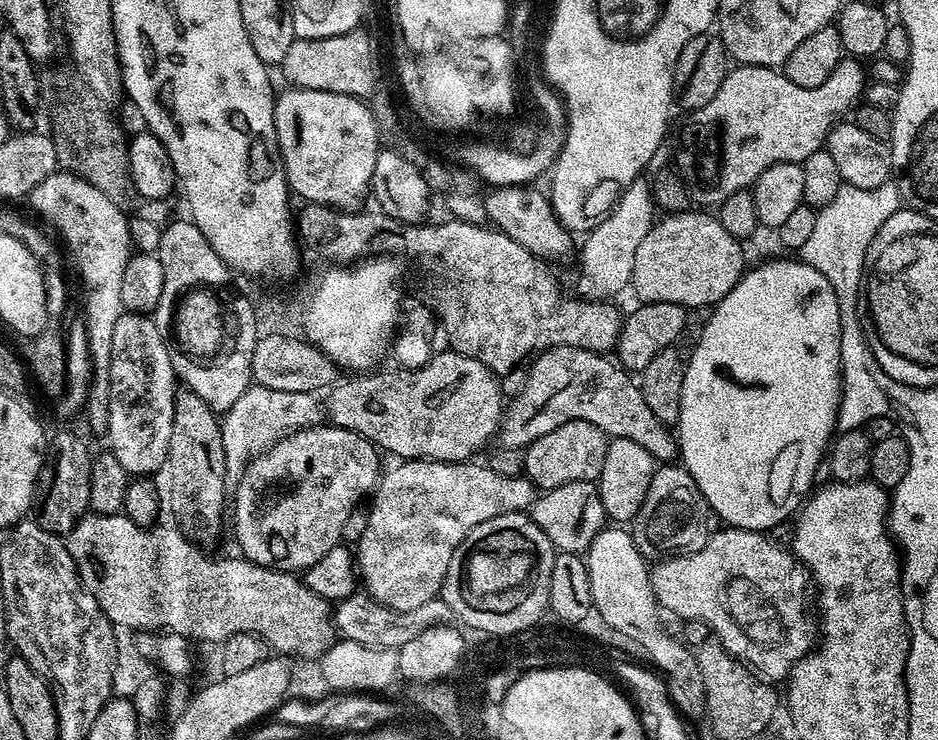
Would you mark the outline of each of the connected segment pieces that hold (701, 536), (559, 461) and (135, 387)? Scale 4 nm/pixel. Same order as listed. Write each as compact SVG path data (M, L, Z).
M668 462L657 467L635 520L631 521L630 533L637 550L645 558L667 558L685 556L687 552L702 550L714 531L714 513L706 498L698 490L688 469L676 462Z
M566 422L558 426L558 430L550 430L550 434L542 434L542 438L528 445L524 453L524 475L540 490L568 482L599 481L608 442L609 437L590 422Z
M124 312L118 322L114 322L114 350L110 354L110 414L106 439L109 444L107 447L129 477L151 477L164 464L173 429L177 389L178 381L174 366L170 362L170 350L155 319L148 314Z

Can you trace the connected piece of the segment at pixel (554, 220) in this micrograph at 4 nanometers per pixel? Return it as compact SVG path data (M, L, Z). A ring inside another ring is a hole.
M493 187L488 193L489 196L484 196L482 203L488 220L499 231L514 238L519 244L526 246L526 250L548 262L571 254L573 233L557 218L549 197L539 187Z

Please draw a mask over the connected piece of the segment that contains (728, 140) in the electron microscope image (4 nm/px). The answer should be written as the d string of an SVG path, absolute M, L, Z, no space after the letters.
M841 58L838 66L834 66L834 74L830 74L830 78L826 78L826 82L822 82L822 86L814 86L813 88L794 86L794 82L790 82L790 78L786 78L783 71L775 68L763 68L762 66L754 66L753 64L741 64L733 67L729 71L726 82L722 82L722 87L719 88L718 94L714 94L714 98L710 98L710 102L707 102L706 106L702 106L700 109L691 113L690 118L692 118L692 121L685 126L684 133L680 136L680 149L678 146L674 152L675 163L680 163L680 168L678 167L679 179L687 189L687 195L690 197L691 203L696 206L708 206L704 204L719 206L722 202L726 202L726 198L730 198L736 192L751 189L759 176L768 167L772 167L776 163L794 163L801 165L806 158L810 158L810 154L821 151L825 147L828 133L836 127L838 121L843 117L840 115L843 112L847 112L847 114L851 113L861 103L862 97L865 95L866 68L864 64L863 66L860 64L863 63L856 58Z

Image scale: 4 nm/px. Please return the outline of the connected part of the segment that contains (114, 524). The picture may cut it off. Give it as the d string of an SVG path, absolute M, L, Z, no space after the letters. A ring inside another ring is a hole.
M89 514L67 533L66 543L76 559L84 589L98 602L108 621L117 629L133 628L136 634L173 632L193 641L205 640L215 646L223 645L224 641L238 634L254 634L273 653L288 658L301 656L312 662L319 661L337 643L333 605L307 588L299 575L258 566L252 560L243 558L216 560L212 564L201 545L193 544L179 527L160 527L143 528L123 514Z

